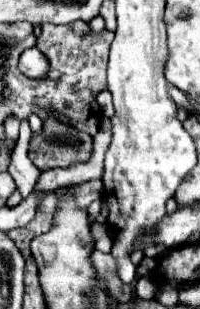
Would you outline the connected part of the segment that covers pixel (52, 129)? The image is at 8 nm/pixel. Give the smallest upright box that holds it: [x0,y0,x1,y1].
[29,124,93,170]

